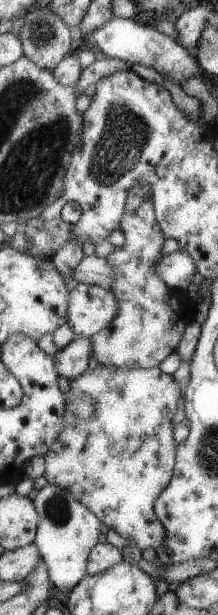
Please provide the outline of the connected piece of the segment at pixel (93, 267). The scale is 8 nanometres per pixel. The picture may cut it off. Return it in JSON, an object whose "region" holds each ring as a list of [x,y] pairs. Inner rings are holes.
{"region":[[[85,256],[81,265],[73,269],[73,280],[75,284],[97,284],[105,288],[112,288],[117,279],[115,267],[107,261],[107,258],[97,256]]]}

